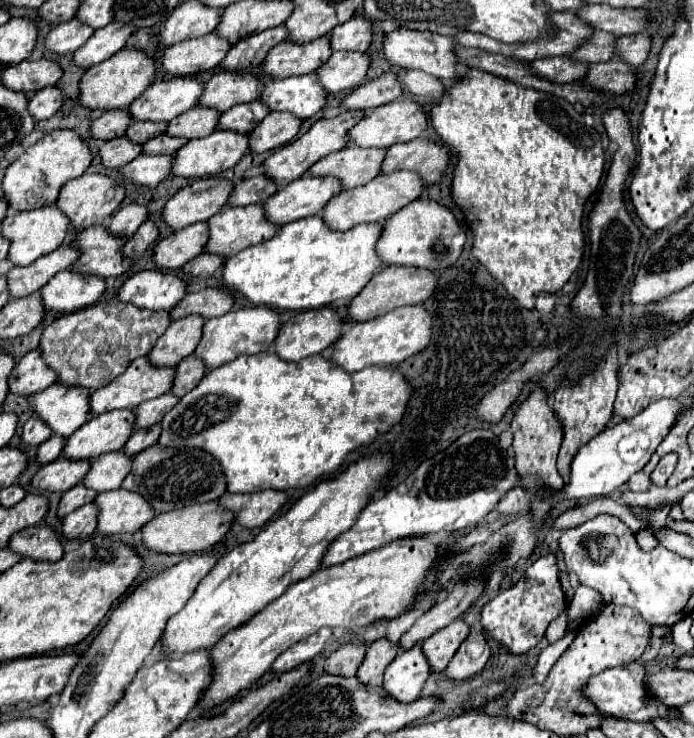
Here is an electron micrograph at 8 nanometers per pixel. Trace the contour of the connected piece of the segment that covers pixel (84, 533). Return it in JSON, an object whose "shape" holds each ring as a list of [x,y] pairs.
{"shape":[[[93,503],[69,513],[67,517],[63,517],[63,535],[67,539],[89,537],[97,527],[97,513],[99,513],[97,505],[93,505]]]}

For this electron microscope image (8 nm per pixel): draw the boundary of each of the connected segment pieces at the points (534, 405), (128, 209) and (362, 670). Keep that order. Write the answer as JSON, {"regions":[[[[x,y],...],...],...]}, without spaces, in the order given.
{"regions":[[[[535,387],[533,393],[527,397],[527,401],[519,405],[511,423],[511,431],[513,431],[515,469],[521,475],[523,487],[529,493],[533,493],[537,487],[549,487],[553,491],[557,491],[557,487],[561,489],[563,479],[557,473],[555,461],[557,461],[557,453],[563,441],[563,431],[561,431],[559,419],[553,415],[551,407],[547,405],[547,393],[541,387]]],[[[131,203],[125,205],[123,209],[119,209],[113,217],[113,223],[109,225],[109,231],[113,231],[113,235],[121,235],[121,237],[131,237],[141,223],[145,223],[149,219],[149,211],[143,205]]],[[[379,639],[367,647],[365,659],[357,671],[357,679],[369,687],[379,687],[383,683],[383,671],[397,657],[399,645],[391,645],[387,639]]]]}

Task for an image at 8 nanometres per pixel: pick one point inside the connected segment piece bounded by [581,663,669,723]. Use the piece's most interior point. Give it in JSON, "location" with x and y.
{"location":[618,691]}

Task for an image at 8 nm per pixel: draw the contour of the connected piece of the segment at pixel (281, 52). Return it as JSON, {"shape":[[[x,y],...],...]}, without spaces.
{"shape":[[[331,35],[307,43],[285,41],[269,51],[263,63],[263,71],[275,79],[305,75],[317,71],[329,57],[331,57]]]}

